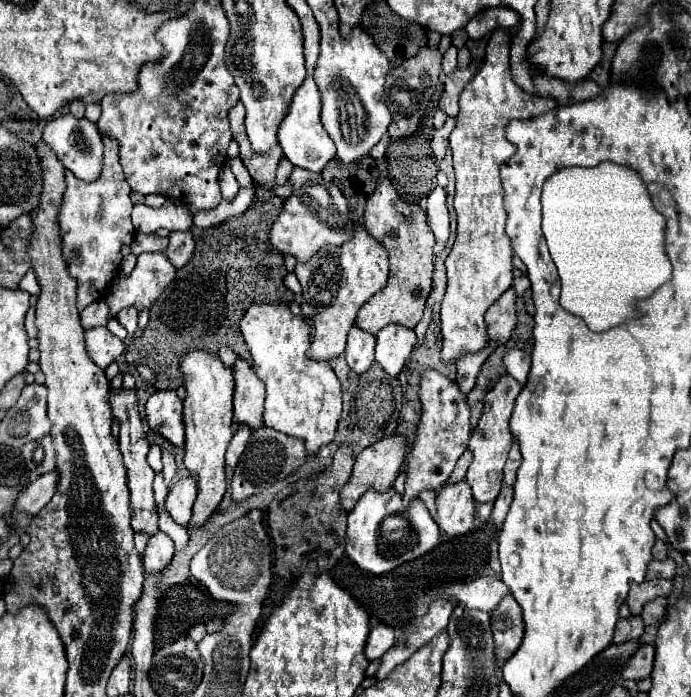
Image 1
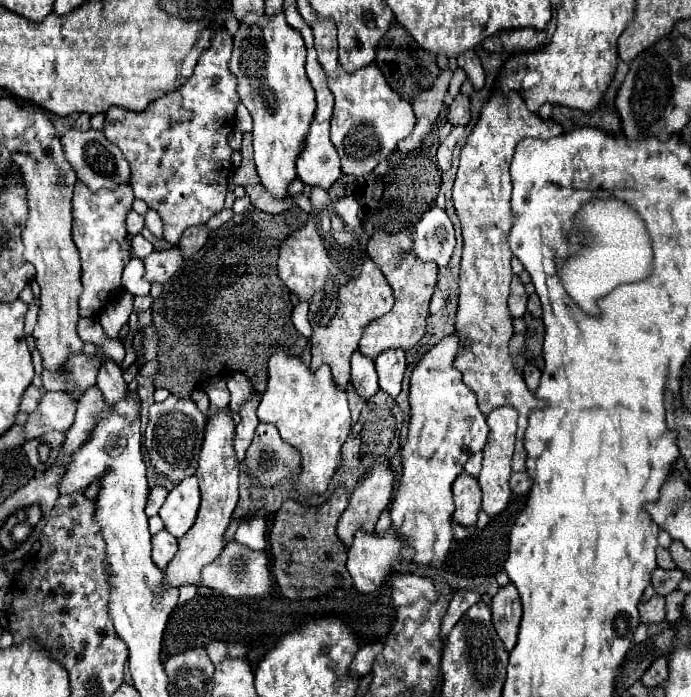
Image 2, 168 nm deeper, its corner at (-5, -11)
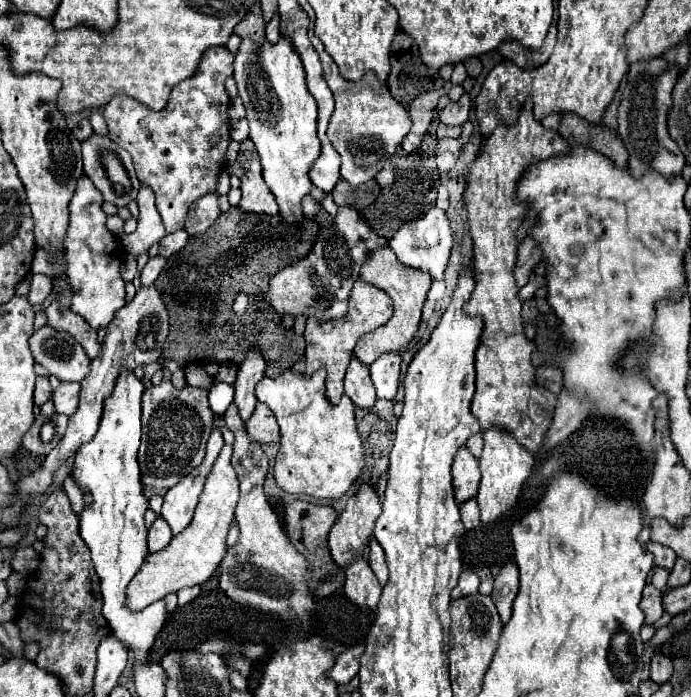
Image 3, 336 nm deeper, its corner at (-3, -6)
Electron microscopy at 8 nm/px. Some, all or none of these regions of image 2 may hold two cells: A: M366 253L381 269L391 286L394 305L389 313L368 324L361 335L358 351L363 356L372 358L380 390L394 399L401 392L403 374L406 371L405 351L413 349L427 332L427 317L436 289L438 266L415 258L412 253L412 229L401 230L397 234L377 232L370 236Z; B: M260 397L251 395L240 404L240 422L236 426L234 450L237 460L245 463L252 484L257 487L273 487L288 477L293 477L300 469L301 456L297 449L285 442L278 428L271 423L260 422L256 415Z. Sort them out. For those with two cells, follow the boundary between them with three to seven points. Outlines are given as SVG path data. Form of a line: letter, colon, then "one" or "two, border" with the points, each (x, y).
A: two, border (406, 350), (400, 348), (385, 349), (374, 361)
B: two, border (260, 422), (256, 426), (252, 440), (246, 448), (244, 460)

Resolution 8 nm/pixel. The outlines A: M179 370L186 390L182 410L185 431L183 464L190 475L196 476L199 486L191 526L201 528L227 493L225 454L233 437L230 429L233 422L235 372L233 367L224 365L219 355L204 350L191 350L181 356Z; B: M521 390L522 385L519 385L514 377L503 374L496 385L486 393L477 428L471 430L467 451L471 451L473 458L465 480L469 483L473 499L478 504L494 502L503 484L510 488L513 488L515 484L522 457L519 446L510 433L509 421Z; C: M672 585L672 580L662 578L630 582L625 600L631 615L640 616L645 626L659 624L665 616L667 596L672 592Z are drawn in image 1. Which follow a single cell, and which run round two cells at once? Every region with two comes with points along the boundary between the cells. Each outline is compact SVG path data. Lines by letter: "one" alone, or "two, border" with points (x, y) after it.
A: one
B: two, border (513, 440), (502, 469), (503, 483)
C: two, border (666, 597), (656, 597), (642, 609), (639, 615)

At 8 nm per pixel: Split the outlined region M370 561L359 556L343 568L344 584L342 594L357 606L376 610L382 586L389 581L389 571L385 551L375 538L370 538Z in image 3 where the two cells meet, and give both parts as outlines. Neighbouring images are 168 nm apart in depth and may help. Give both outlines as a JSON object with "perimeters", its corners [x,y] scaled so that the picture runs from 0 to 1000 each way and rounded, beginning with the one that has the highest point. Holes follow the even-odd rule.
{"perimeters":[[[[535,772],[535,812],[551,841],[560,839],[563,834],[563,819],[557,791],[543,772]]],[[[520,798],[496,818],[501,829],[495,852],[517,869],[544,875],[551,858],[553,841],[543,821],[538,819],[535,806]]]]}

